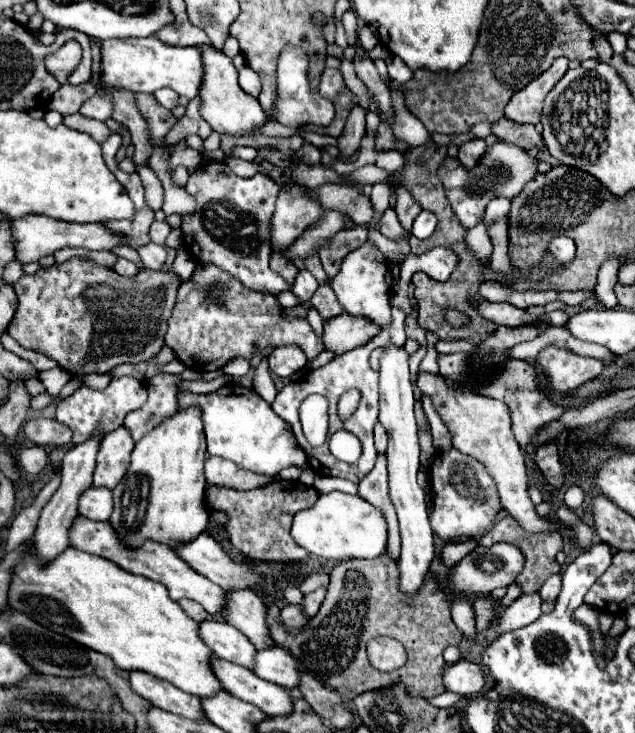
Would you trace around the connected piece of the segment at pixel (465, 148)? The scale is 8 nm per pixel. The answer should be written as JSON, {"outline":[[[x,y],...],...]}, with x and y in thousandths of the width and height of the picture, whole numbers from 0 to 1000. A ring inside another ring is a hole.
{"outline":[[[745,188],[739,194],[732,194],[729,199],[723,199],[723,218],[726,224],[732,224],[735,229],[745,229],[754,218],[754,213],[761,213],[761,207],[767,205],[767,196],[761,188]]]}

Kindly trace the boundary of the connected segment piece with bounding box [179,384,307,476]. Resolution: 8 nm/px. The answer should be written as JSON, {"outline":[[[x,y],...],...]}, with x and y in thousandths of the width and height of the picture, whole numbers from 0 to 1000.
{"outline":[[[354,524],[351,529],[345,529],[332,538],[323,538],[323,540],[310,540],[310,538],[301,538],[301,535],[282,535],[282,557],[294,557],[294,554],[304,554],[304,551],[320,557],[320,581],[323,581],[323,595],[326,595],[326,617],[332,622],[357,625],[383,641],[405,644],[405,647],[420,647],[420,649],[433,649],[436,644],[443,644],[452,636],[480,636],[483,633],[480,617],[449,589],[449,573],[439,570],[427,559],[427,554],[411,540],[405,540],[395,529],[386,529],[386,527],[376,527],[376,524]]]}

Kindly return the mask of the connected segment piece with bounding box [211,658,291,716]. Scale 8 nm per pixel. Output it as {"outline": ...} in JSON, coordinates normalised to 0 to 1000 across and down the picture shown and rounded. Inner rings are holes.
{"outline":[[[335,898],[332,903],[339,903],[335,906],[339,922],[351,933],[351,939],[367,950],[392,960],[402,960],[420,977],[458,971],[458,952],[443,936],[402,922],[392,911],[383,911],[376,906],[364,906],[348,898]]]}

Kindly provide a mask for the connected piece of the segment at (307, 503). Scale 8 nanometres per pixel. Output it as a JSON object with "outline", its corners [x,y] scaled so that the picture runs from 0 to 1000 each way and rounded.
{"outline":[[[439,655],[402,668],[367,668],[335,660],[323,663],[326,693],[357,704],[351,723],[364,745],[370,745],[389,761],[414,767],[471,767],[487,759],[487,753],[458,734],[458,709],[465,698],[490,693],[499,679],[499,668],[493,663],[480,666],[471,655]]]}

